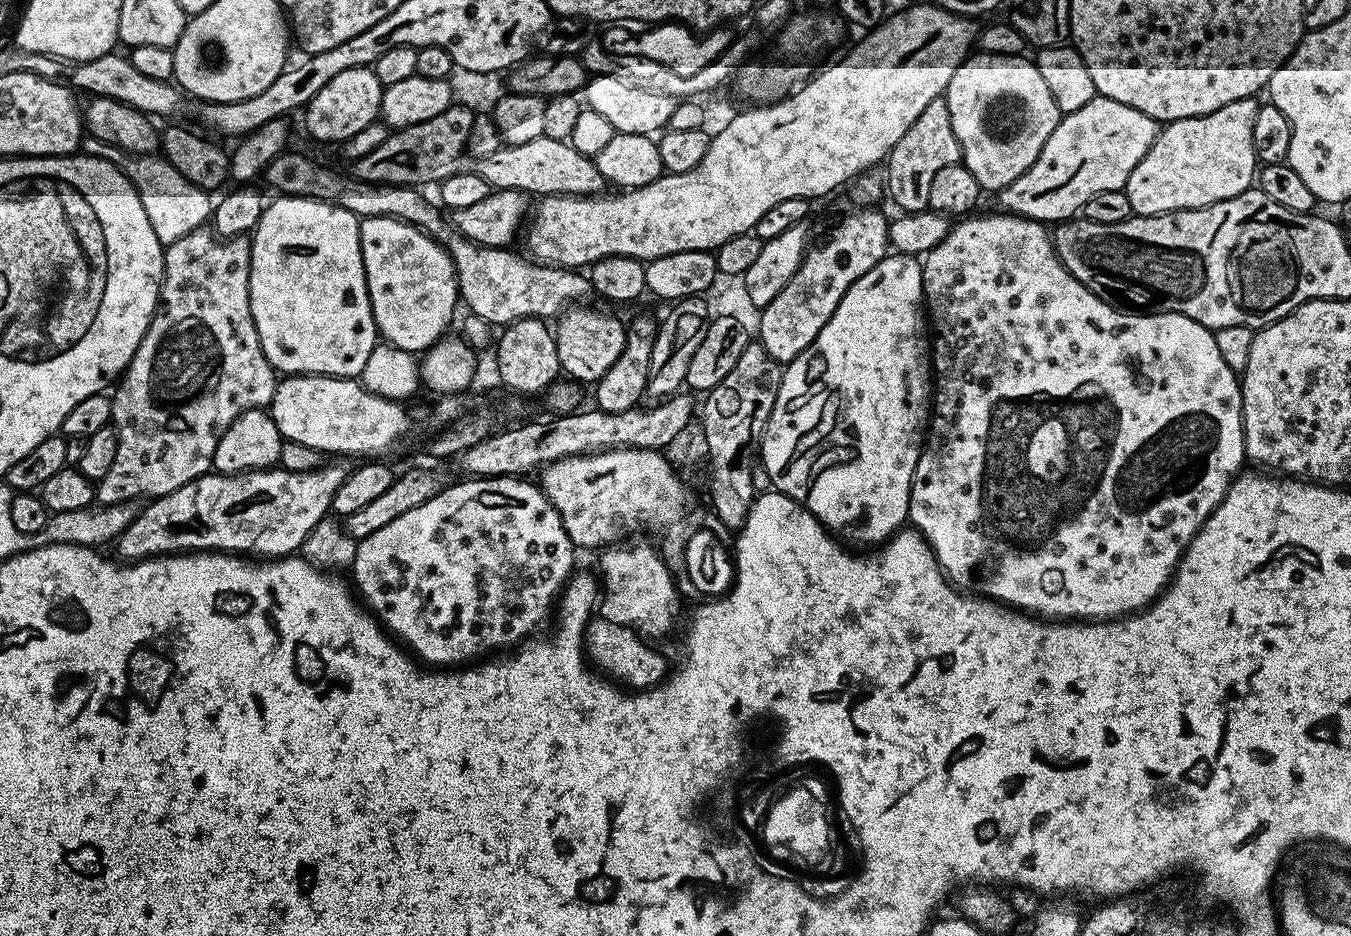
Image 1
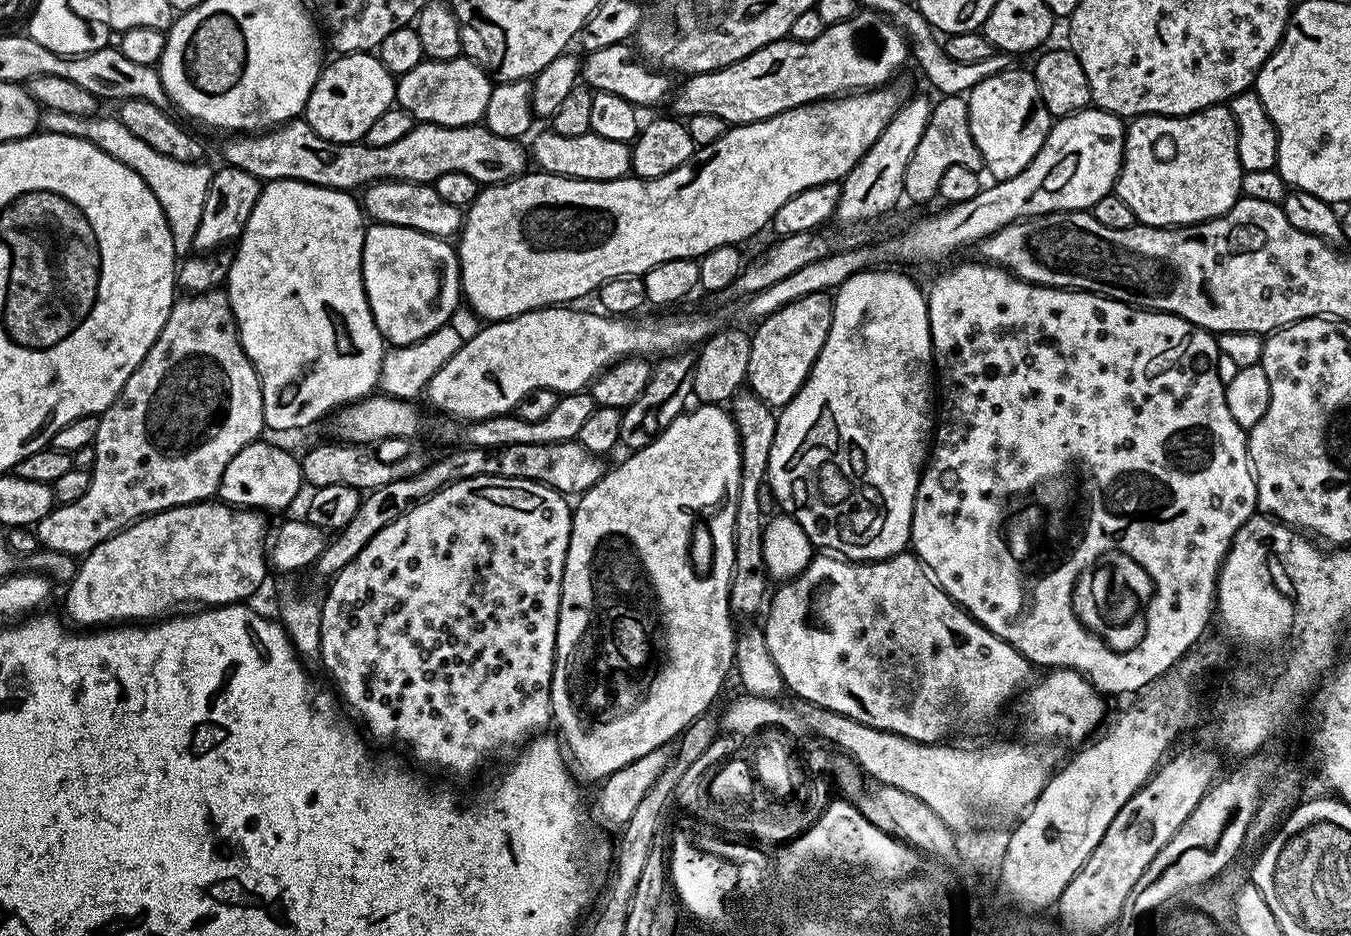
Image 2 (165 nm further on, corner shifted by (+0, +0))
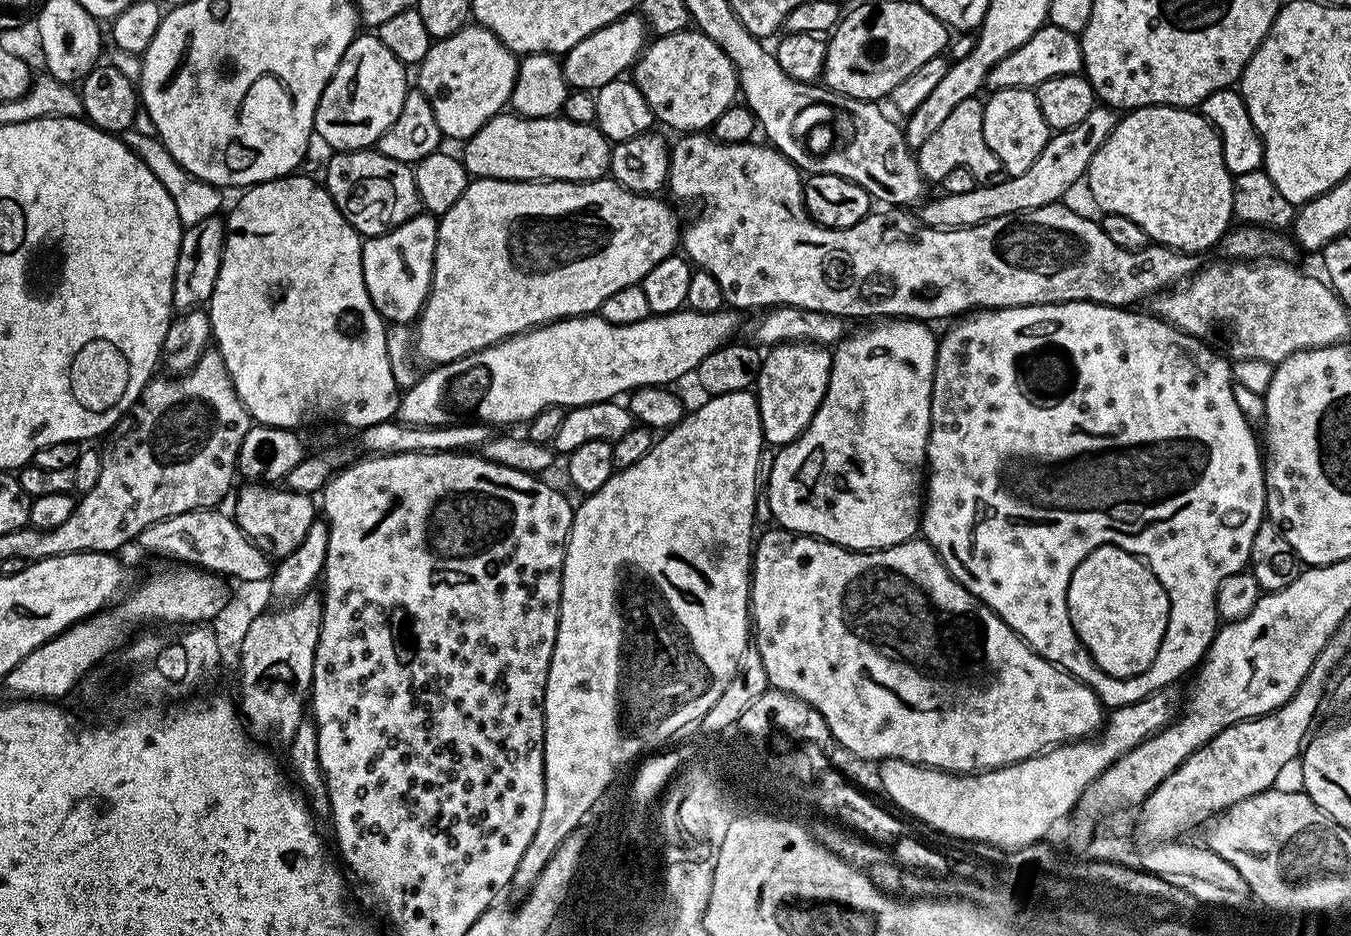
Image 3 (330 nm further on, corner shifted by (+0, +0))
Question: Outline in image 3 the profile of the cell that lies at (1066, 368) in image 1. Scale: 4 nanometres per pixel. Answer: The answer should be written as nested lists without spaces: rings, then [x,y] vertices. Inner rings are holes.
[[[1071,300],[1065,304],[1027,304],[1026,306],[1014,306],[1013,308],[985,308],[973,311],[971,314],[957,319],[953,323],[957,324],[945,336],[941,335],[936,345],[936,365],[934,366],[934,378],[932,379],[932,429],[928,435],[927,467],[930,471],[926,476],[926,499],[922,504],[923,539],[927,540],[929,546],[940,555],[940,560],[948,568],[948,573],[966,590],[970,590],[972,596],[978,597],[989,610],[994,614],[998,614],[998,618],[1002,618],[1002,622],[1006,622],[1006,626],[1010,626],[1010,630],[1017,632],[1039,656],[1055,664],[1063,672],[1069,672],[1074,679],[1087,686],[1091,692],[1095,692],[1096,697],[1100,699],[1101,705],[1108,710],[1130,706],[1134,702],[1153,696],[1156,692],[1171,689],[1170,686],[1175,680],[1182,679],[1188,671],[1191,673],[1201,663],[1208,652],[1209,646],[1214,642],[1218,629],[1216,599],[1218,598],[1218,590],[1222,585],[1222,580],[1235,572],[1245,571],[1249,567],[1252,558],[1252,547],[1254,546],[1254,534],[1258,534],[1258,530],[1266,520],[1266,464],[1262,459],[1261,445],[1260,448],[1256,445],[1256,436],[1252,433],[1252,428],[1248,425],[1248,420],[1244,417],[1244,412],[1240,409],[1239,402],[1236,401],[1237,389],[1234,387],[1232,378],[1232,364],[1215,347],[1205,344],[1197,336],[1191,336],[1182,330],[1178,330],[1173,324],[1166,323],[1165,320],[1161,320],[1158,316],[1151,314],[1143,316],[1142,313],[1136,311],[1140,310],[1129,310],[1127,307],[1113,306],[1111,304],[1095,304],[1089,300]],[[1107,544],[1121,547],[1122,550],[1140,557],[1151,568],[1162,586],[1168,589],[1169,624],[1165,631],[1165,637],[1162,638],[1161,648],[1158,650],[1157,657],[1154,658],[1150,668],[1134,677],[1112,677],[1110,674],[1104,673],[1095,664],[1091,654],[1084,648],[1079,634],[1075,632],[1074,626],[1071,624],[1070,614],[1067,612],[1067,588],[1070,586],[1071,575],[1074,574],[1075,568],[1096,547],[1106,546]]]

